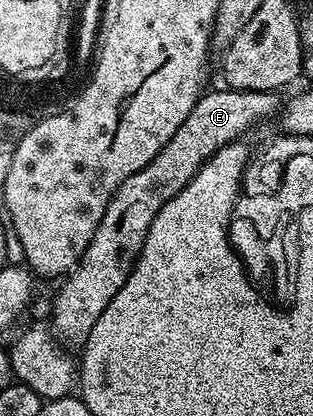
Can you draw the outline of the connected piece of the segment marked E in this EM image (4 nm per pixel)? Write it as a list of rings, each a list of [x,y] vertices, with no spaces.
[[[204,91],[199,100],[189,110],[189,118],[181,122],[177,134],[137,174],[125,178],[113,194],[89,246],[79,263],[67,273],[59,293],[55,296],[55,305],[51,308],[50,327],[60,344],[71,350],[82,349],[87,343],[97,318],[105,314],[105,306],[125,286],[127,275],[135,265],[145,234],[153,226],[153,218],[169,198],[173,198],[201,170],[203,163],[217,150],[227,144],[234,144],[250,130],[254,124],[267,120],[281,108],[279,92],[223,92]]]

